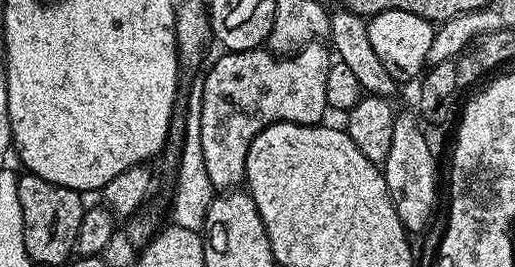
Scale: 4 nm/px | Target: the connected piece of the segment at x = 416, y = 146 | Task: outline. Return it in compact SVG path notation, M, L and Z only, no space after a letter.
M402 110L396 114L389 157L382 163L381 170L393 201L393 209L397 209L397 217L401 217L401 225L409 233L423 233L433 223L431 214L435 211L439 183L435 180L435 155L431 152L431 143L423 136L424 124L412 112L411 115Z

